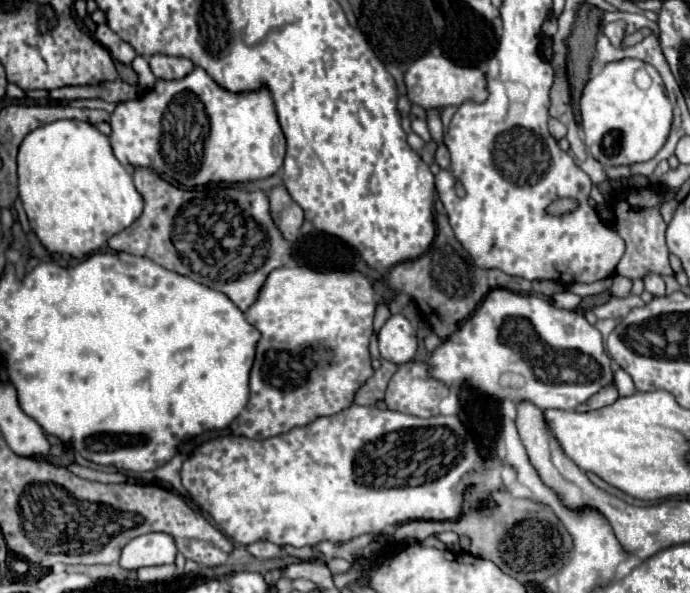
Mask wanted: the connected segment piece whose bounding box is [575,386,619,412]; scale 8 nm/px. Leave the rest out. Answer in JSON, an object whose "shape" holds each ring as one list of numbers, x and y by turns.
{"shape":[[607,386,607,388,603,388,599,394,595,394,593,398,589,398,585,404,577,406,575,410,577,410,577,412,589,412,589,410,597,410,597,408,603,408,603,406,613,404,617,398,619,398,619,394,617,394,615,386]]}

